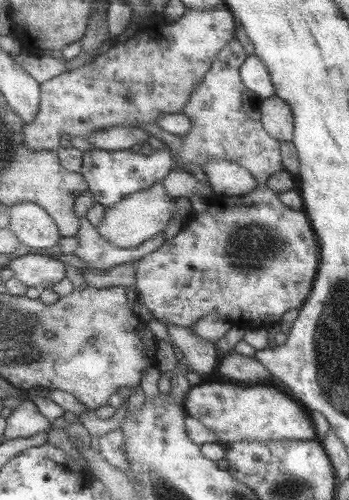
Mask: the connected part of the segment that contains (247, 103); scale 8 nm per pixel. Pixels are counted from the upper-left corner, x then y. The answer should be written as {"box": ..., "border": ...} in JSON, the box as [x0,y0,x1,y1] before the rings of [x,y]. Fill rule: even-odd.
{"box":[175,38,283,182],"border":[[[233,38],[232,40],[229,40],[226,43],[226,46],[224,46],[224,48],[221,48],[221,50],[219,50],[219,52],[218,52],[218,55],[216,55],[216,57],[214,57],[214,59],[211,61],[212,65],[210,65],[210,68],[208,69],[208,72],[204,73],[204,76],[202,77],[202,80],[198,84],[195,84],[193,86],[192,92],[190,93],[190,98],[188,99],[188,102],[184,105],[184,108],[180,112],[180,113],[184,113],[191,120],[191,127],[190,127],[190,130],[184,136],[179,136],[181,138],[181,147],[177,149],[177,153],[178,153],[178,156],[179,156],[179,162],[175,162],[175,163],[180,163],[180,159],[181,159],[185,163],[190,164],[190,162],[191,162],[192,164],[196,164],[196,165],[198,165],[201,168],[201,166],[208,159],[211,159],[211,158],[223,158],[223,159],[229,160],[230,162],[235,162],[238,166],[241,166],[242,168],[245,168],[255,178],[255,180],[257,182],[267,182],[267,178],[272,173],[275,173],[275,172],[283,170],[283,164],[281,163],[281,154],[279,153],[279,141],[276,140],[275,138],[272,138],[271,136],[268,136],[268,134],[266,134],[266,131],[262,128],[262,123],[260,122],[259,108],[260,108],[260,103],[263,101],[263,99],[261,99],[259,96],[256,96],[256,95],[252,94],[252,92],[249,91],[242,84],[242,81],[240,80],[240,77],[239,77],[239,68],[240,68],[240,66],[242,66],[242,62],[244,62],[244,60],[246,60],[246,58],[247,58],[246,54],[245,54],[244,50],[242,49],[242,46],[240,45],[240,43],[238,43],[238,40],[236,38]]]}

